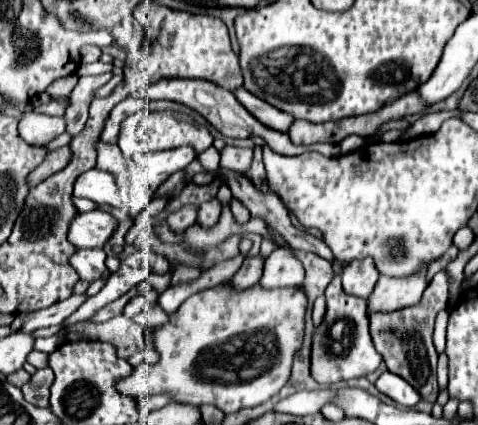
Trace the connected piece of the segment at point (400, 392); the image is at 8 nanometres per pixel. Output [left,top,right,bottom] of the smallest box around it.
[375,371,421,407]

